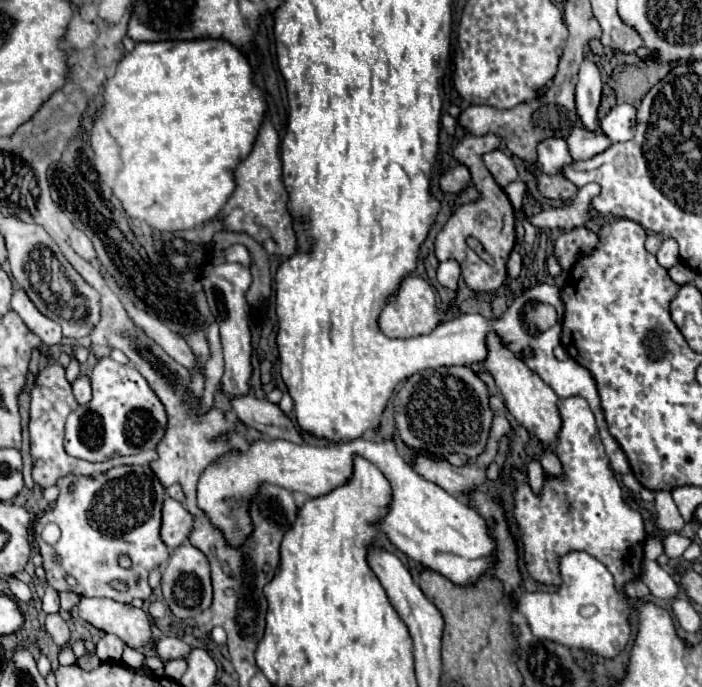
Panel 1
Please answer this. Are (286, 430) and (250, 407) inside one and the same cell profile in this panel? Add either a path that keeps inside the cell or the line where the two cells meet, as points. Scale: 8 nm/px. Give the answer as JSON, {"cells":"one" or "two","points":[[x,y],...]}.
{"cells":"one","points":[[284,428]]}

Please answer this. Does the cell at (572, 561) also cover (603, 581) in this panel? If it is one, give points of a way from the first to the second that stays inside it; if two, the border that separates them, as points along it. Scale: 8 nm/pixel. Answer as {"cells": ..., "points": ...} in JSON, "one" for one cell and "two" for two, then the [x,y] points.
{"cells":"one","points":[[591,580]]}

